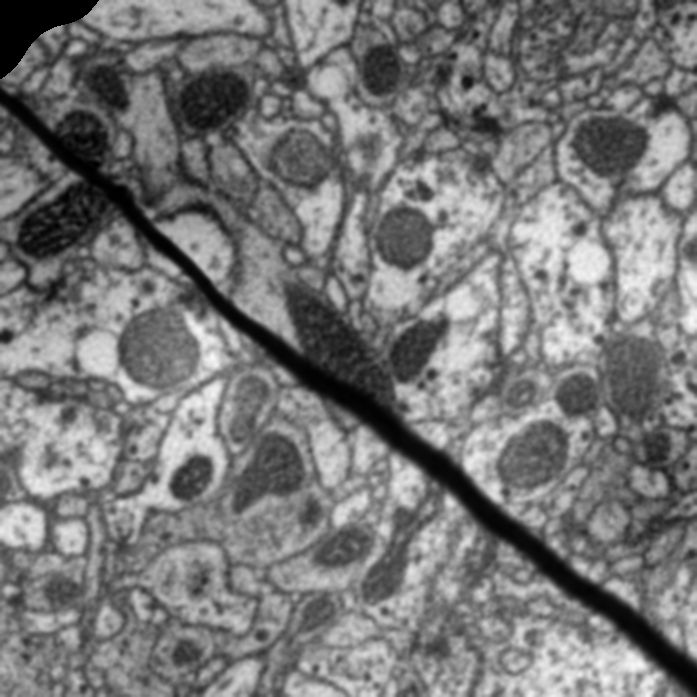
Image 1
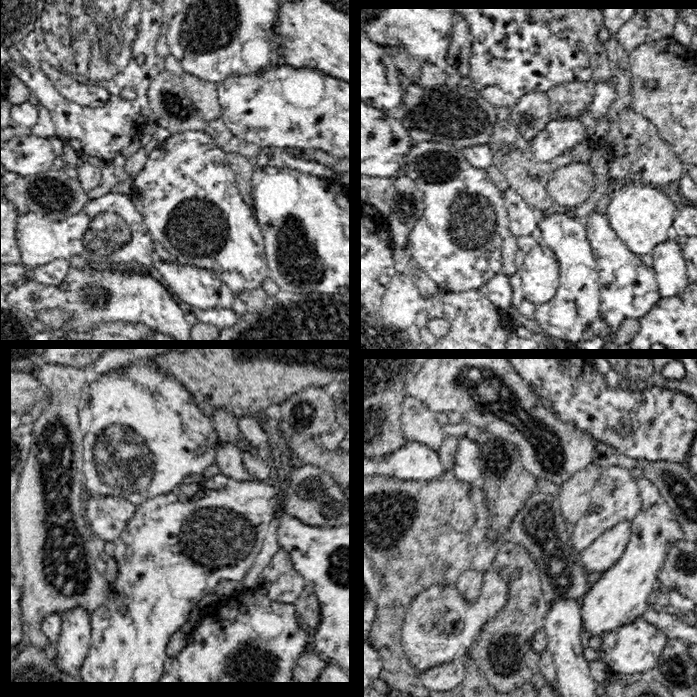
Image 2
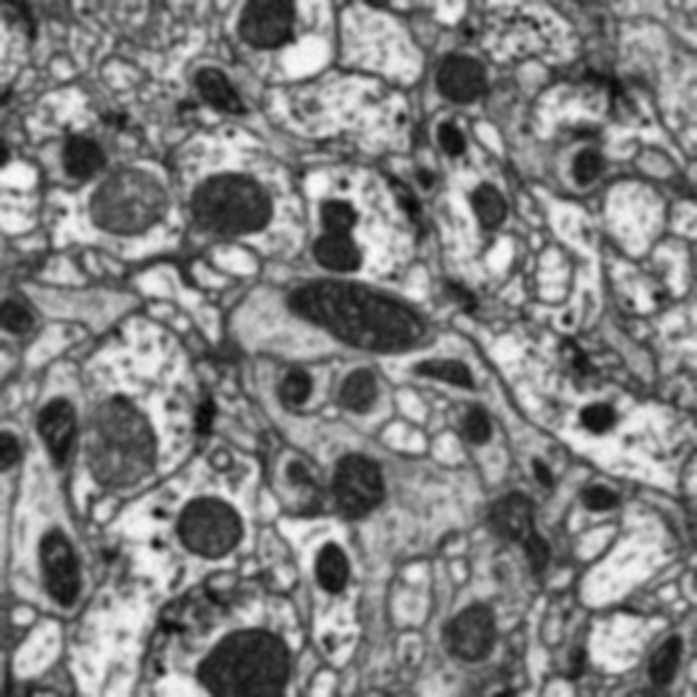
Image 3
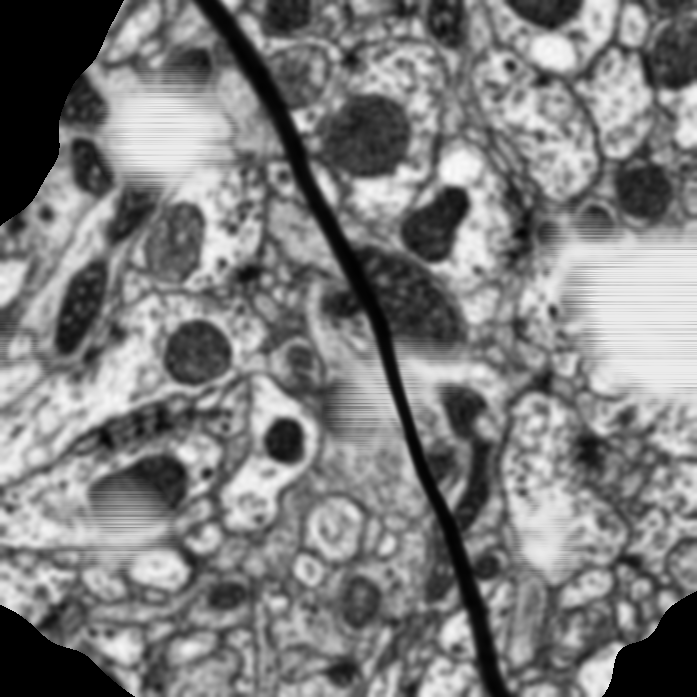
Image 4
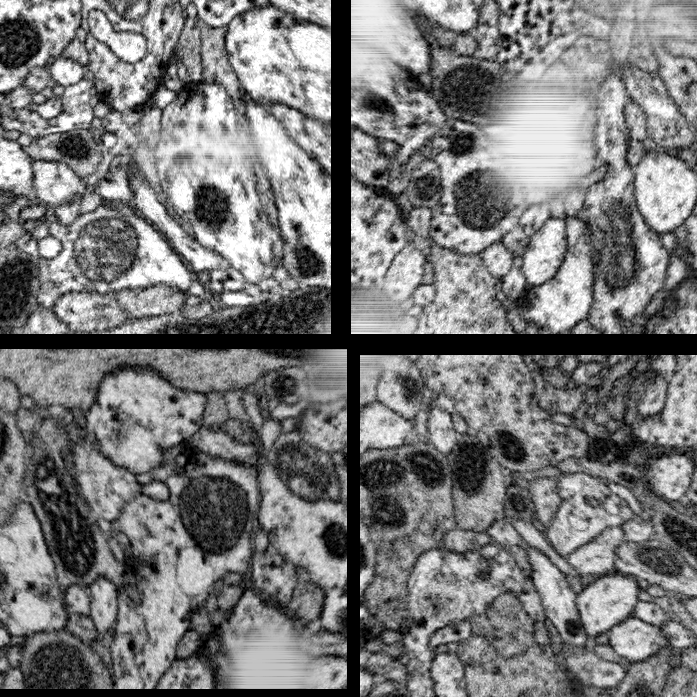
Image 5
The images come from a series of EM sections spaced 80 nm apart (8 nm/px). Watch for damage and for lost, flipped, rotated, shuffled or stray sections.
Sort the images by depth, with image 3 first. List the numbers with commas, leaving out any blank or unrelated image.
3, 4, 2, 1, 5

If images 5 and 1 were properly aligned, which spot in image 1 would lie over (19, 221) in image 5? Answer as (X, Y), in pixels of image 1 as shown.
(278, 62)

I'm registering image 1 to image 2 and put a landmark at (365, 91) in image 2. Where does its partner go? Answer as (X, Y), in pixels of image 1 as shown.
(621, 295)

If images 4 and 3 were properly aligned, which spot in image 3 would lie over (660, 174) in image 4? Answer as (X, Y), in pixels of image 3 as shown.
(456, 54)

